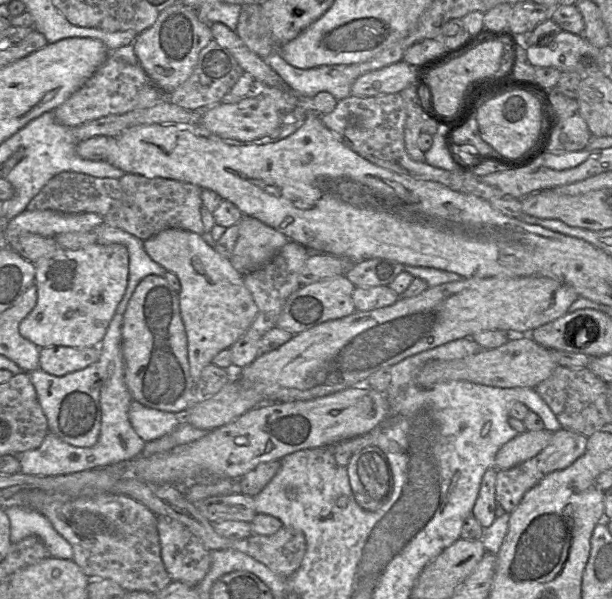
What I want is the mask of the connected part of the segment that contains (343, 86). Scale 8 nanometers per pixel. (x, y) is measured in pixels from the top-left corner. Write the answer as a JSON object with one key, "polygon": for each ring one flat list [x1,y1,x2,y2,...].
{"polygon":[[274,51,265,63,276,71,298,96,315,97,320,92,332,94,336,100,351,96,351,87,357,76,358,68,347,65,324,65,310,69,296,68,287,63]]}

